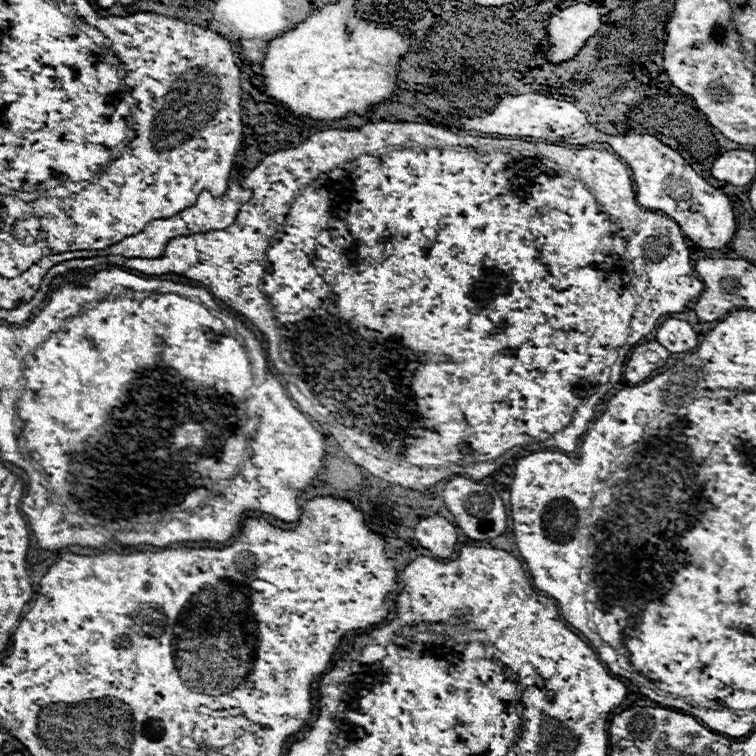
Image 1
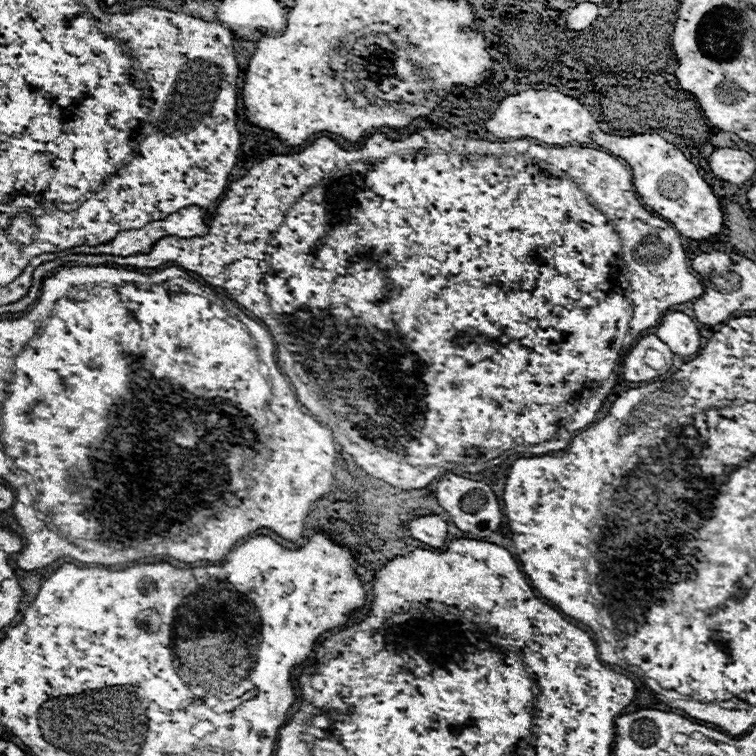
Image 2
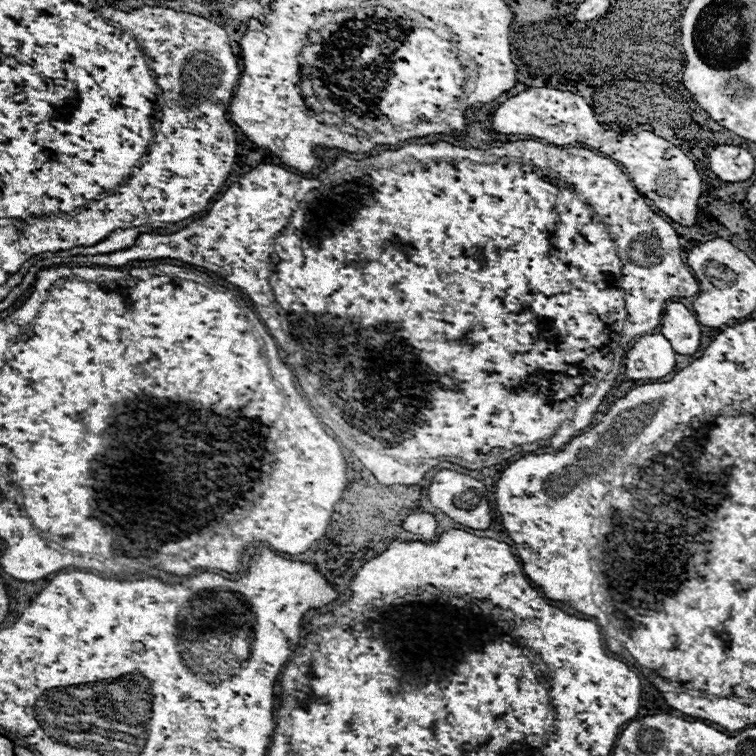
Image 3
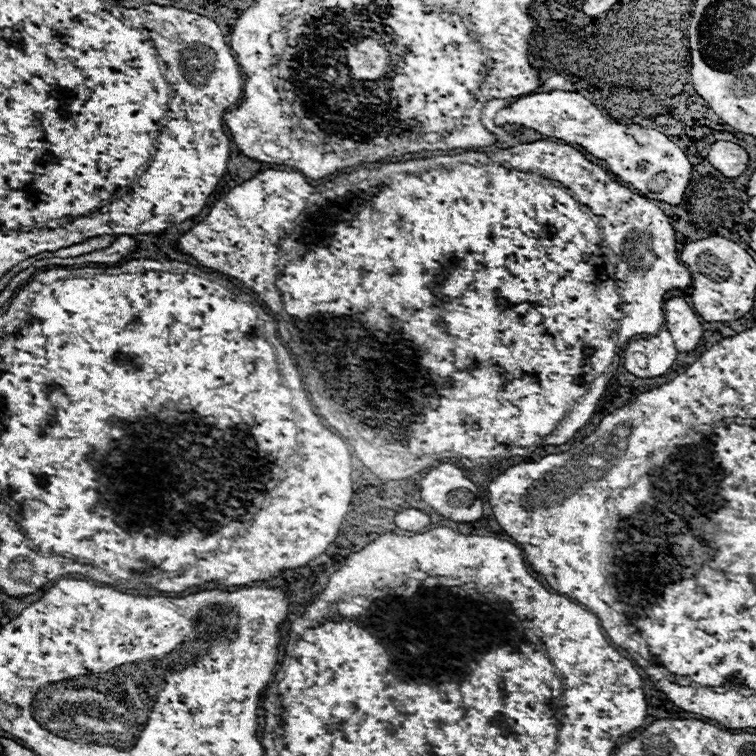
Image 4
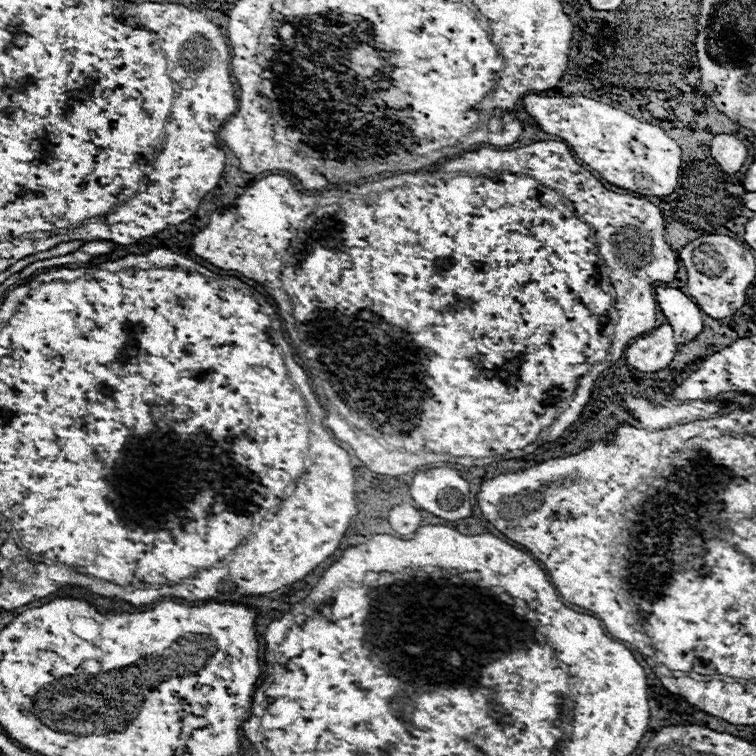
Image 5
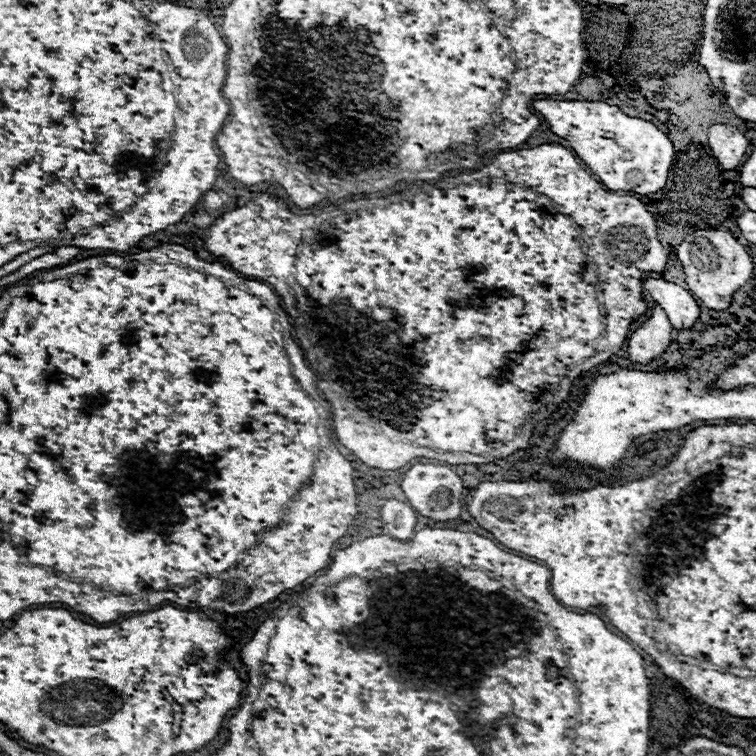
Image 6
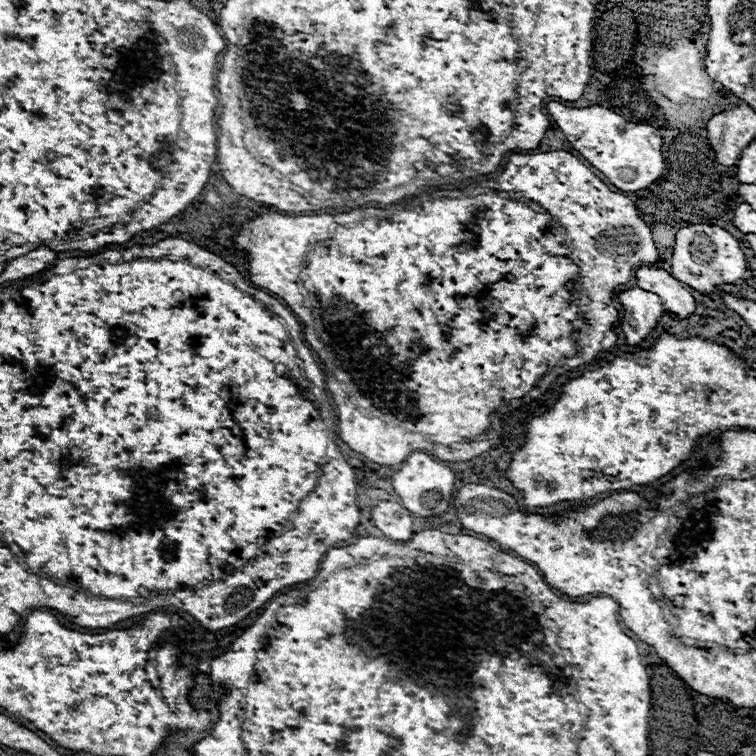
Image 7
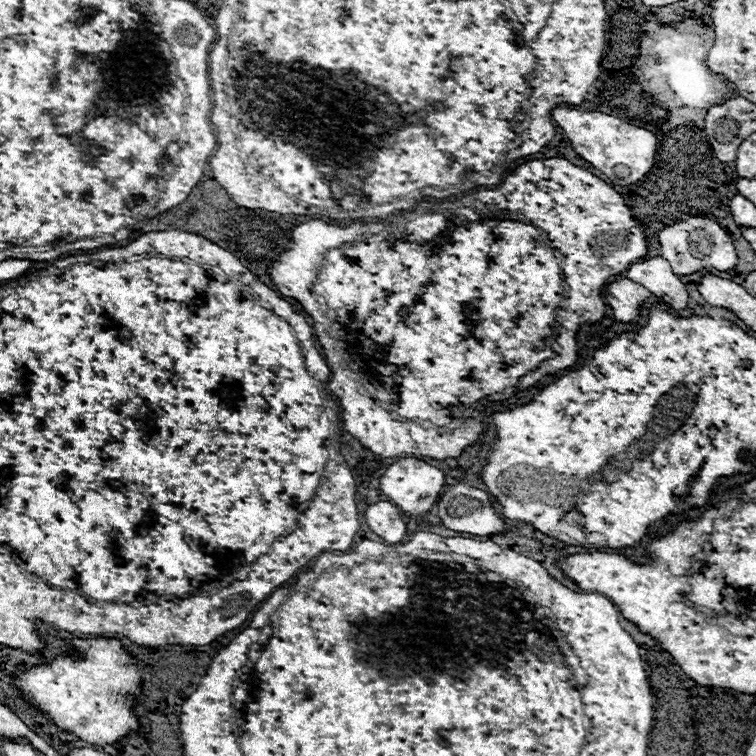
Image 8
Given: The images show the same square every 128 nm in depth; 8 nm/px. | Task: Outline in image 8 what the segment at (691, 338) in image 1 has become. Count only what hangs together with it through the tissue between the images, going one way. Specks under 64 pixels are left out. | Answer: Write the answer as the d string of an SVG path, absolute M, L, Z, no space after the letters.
M652 256L632 264L626 270L626 278L642 284L666 306L680 310L688 304L688 292L682 280L672 272L670 264L662 256Z

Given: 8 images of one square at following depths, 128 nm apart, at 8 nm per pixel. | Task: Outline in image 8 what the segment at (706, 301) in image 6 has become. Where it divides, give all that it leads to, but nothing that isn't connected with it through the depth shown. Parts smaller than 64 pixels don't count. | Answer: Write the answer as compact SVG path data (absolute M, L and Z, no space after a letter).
M690 216L688 220L676 222L672 226L666 226L658 232L658 242L662 248L662 256L668 260L676 276L688 276L692 272L700 272L704 268L708 270L732 270L738 262L734 244L724 228L720 228L714 220Z

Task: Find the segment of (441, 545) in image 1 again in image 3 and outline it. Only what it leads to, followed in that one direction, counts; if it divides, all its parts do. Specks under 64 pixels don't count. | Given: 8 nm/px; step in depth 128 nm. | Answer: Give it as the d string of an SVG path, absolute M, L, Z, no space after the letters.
M428 512L410 514L410 516L406 516L404 522L402 522L402 528L404 528L404 530L408 530L408 532L412 532L412 534L418 534L418 536L422 536L422 538L426 538L426 540L432 540L432 538L436 536L436 526L438 526L438 524L436 524L434 516L428 514Z

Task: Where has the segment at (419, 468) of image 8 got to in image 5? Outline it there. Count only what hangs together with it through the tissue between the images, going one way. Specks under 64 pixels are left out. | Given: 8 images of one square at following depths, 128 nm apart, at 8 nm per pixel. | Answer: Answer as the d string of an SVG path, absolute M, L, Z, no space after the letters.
M446 466L416 472L410 482L410 496L418 508L448 522L472 516L468 482Z

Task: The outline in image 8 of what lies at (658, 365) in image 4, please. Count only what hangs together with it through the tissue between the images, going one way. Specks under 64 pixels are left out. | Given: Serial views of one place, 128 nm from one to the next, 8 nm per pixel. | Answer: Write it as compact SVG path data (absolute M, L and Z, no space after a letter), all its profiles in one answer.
M618 278L604 286L604 300L612 308L612 314L620 322L638 322L640 306L650 296L642 284L628 278Z

